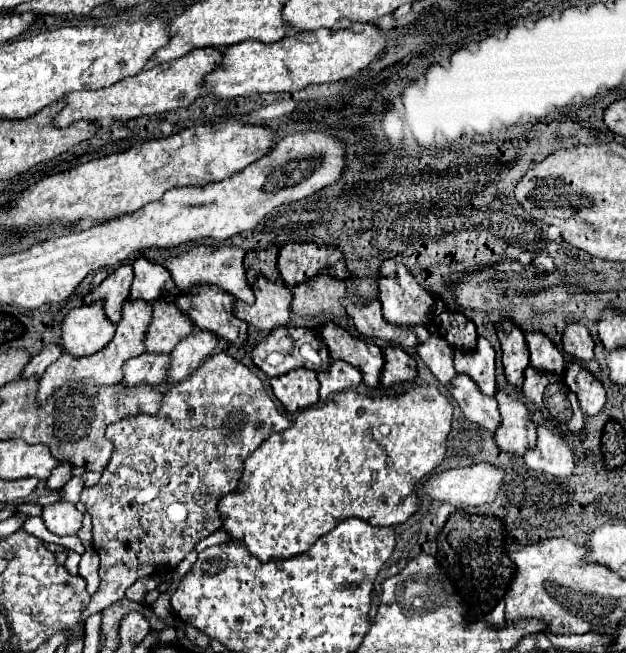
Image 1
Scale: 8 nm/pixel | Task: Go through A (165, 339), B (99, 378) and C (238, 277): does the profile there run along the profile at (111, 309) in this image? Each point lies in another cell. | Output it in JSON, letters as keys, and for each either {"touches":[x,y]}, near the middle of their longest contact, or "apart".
{"A":"apart","B":{"touches":[121,312]},"C":"apart"}

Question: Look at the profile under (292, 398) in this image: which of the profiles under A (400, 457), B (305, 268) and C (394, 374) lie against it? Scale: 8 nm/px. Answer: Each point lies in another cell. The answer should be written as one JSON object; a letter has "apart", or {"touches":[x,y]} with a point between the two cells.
{"A":{"touches":[310,406]},"B":"apart","C":"apart"}

